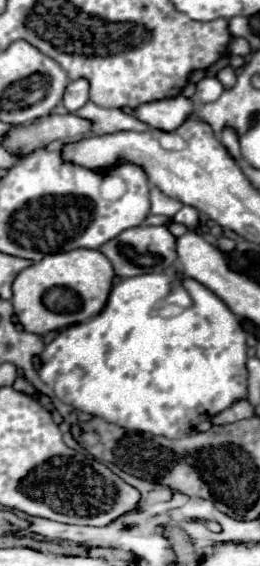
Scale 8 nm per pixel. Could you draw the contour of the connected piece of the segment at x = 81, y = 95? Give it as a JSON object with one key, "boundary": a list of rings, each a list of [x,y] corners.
{"boundary":[[[85,79],[71,81],[67,85],[65,97],[63,97],[63,105],[67,107],[67,111],[69,113],[79,111],[87,101],[89,101],[89,81],[85,81]]]}

